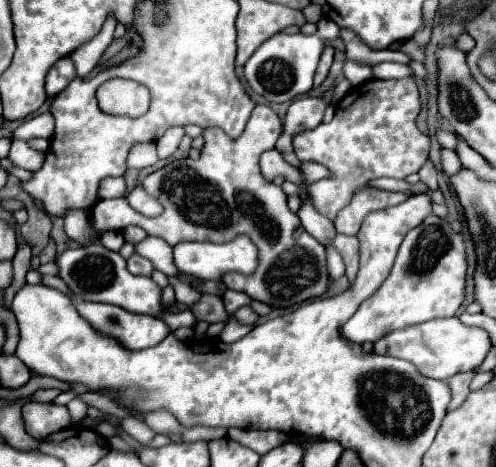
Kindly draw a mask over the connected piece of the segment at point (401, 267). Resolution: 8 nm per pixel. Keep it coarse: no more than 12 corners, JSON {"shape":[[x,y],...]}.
{"shape":[[429,215],[343,325],[357,345],[453,317],[465,245]]}

